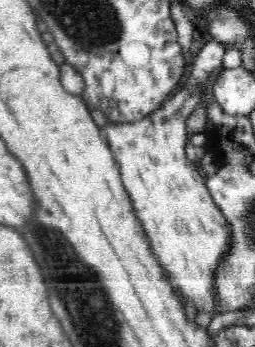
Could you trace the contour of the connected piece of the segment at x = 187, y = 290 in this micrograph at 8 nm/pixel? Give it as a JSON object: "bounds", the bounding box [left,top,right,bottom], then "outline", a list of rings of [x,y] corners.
{"bounds":[105,87,228,317],"outline":[[[183,87],[173,98],[169,100],[165,98],[151,114],[144,115],[135,122],[106,122],[105,136],[114,153],[123,186],[130,194],[135,214],[147,231],[147,238],[154,253],[157,254],[158,262],[166,267],[174,289],[179,290],[183,302],[193,304],[197,312],[209,312],[214,317],[215,293],[211,290],[211,284],[215,282],[219,262],[227,254],[228,224],[221,209],[215,205],[205,179],[201,178],[201,172],[197,172],[195,164],[185,155],[184,148],[188,138],[185,122],[197,106],[199,106],[199,93],[195,93],[195,89]]]}

